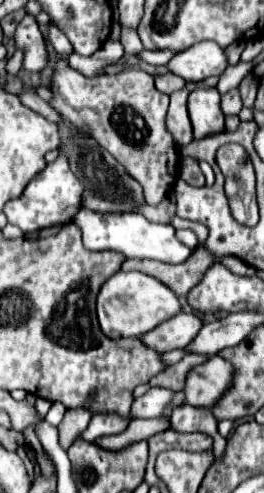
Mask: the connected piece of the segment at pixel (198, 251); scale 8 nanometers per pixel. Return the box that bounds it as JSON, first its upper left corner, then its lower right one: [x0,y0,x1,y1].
[121,244,223,296]

